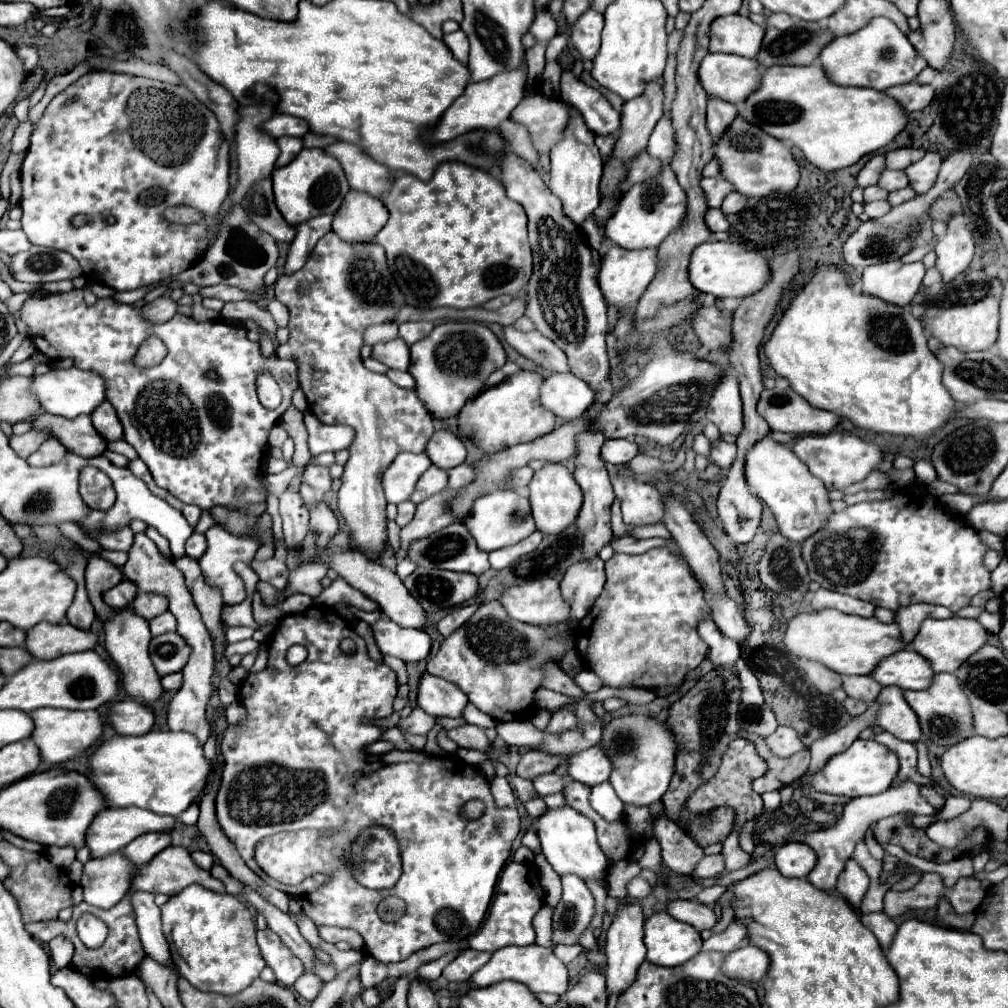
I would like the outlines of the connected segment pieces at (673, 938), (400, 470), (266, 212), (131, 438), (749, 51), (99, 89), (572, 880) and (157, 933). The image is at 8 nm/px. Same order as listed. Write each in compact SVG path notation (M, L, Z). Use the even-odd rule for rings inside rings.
M657 912L645 920L645 936L643 942L647 946L647 962L657 966L681 966L687 960L691 960L701 950L701 936L699 932L675 918L669 918L667 912Z
M399 452L395 460L389 464L389 468L383 472L383 490L387 496L387 502L401 504L411 498L417 480L423 476L423 472L433 462L425 452L411 454L411 452Z
M271 176L257 180L249 192L245 194L241 206L249 214L249 218L265 232L269 232L277 242L291 242L295 236L295 228L289 226L283 216L279 214L273 190L271 190Z
M71 290L71 292L63 292L63 294L45 294L45 296L41 296L41 298L33 298L33 296L31 296L31 298L25 300L25 304L23 304L23 308L21 308L21 320L27 324L27 328L29 328L29 338L31 338L31 342L35 344L35 348L37 348L41 354L45 354L45 356L51 358L51 360L53 360L53 356L59 358L59 360L61 360L61 358L73 358L73 364L75 364L77 368L81 368L81 370L95 370L95 372L101 372L101 376L105 376L105 382L107 382L107 400L113 404L113 408L117 410L117 416L119 416L119 420L121 420L121 424L123 424L123 438L137 450L139 458L149 466L149 470L151 470L155 482L157 482L161 488L169 490L169 492L171 492L173 496L177 496L181 502L185 502L185 504L195 504L195 506L199 506L199 508L203 508L203 510L209 510L209 508L213 508L213 506L233 506L235 510L245 510L245 508L249 508L251 504L263 504L263 502L267 500L267 492L265 492L265 488L263 488L263 484L261 484L261 464L263 464L263 456L265 456L265 450L267 450L269 432L271 432L271 428L279 422L281 414L291 406L291 396L293 396L293 392L299 388L298 366L295 360L281 359L276 354L270 357L261 356L259 344L257 344L257 342L249 342L247 330L245 330L245 334L241 334L237 328L243 328L243 326L239 326L239 324L235 324L235 322L225 322L225 320L217 320L217 322L195 322L195 320L189 318L189 316L175 314L175 316L173 316L171 320L167 320L167 322L153 324L153 322L147 322L147 320L143 318L141 308L135 308L133 304L115 302L113 298L99 298L93 306L87 306L85 300L83 300L83 290ZM149 336L157 336L157 338L167 346L167 356L165 356L157 366L139 368L133 360L135 360L135 354L137 354L139 346L141 346ZM209 370L215 370L215 372L219 374L219 378L217 378L217 380L209 380L209 378L207 378L207 372L209 372ZM263 372L269 372L269 374L275 378L275 382L279 384L281 392L283 392L283 402L281 402L281 406L275 408L275 410L263 408L261 402L259 402L259 398L257 398L255 380L257 380L257 376L263 374ZM283 372L287 372L287 374L291 376L291 382L289 382L289 384L285 384L285 382L281 380L281 374L283 374ZM241 484L247 486L247 496L245 496L245 498L235 498L235 488L241 486Z
M741 14L717 18L711 24L711 52L739 54L745 58L755 58L761 50L765 28L751 22Z
M107 70L91 72L91 74L81 76L77 82L73 82L69 88L65 88L61 94L57 94L49 102L43 118L37 122L37 126L31 134L31 150L27 150L27 156L25 156L25 162L21 168L21 184L25 178L25 188L23 188L23 196L21 196L21 210L23 210L21 226L23 226L23 232L27 234L31 244L69 252L83 266L83 274L89 274L91 280L105 284L105 286L111 286L115 290L135 290L141 286L157 284L157 282L161 282L169 276L175 276L179 272L185 272L187 268L191 268L197 262L197 258L203 256L203 252L209 244L211 232L217 224L219 208L229 194L229 174L227 172L229 172L229 144L221 134L217 118L185 86L165 84L159 80L149 80L149 78L131 76L131 74L117 74L117 72L107 72ZM73 96L77 100L67 104ZM177 204L187 204L191 208L197 208L205 214L205 218L195 226L175 226L175 224L167 222L163 212L171 206L177 206ZM75 214L85 214L89 218L89 224L83 228L73 228L71 218ZM109 216L115 216L115 220L117 220L113 226L107 224Z
M575 874L561 876L563 898L553 914L553 942L555 944L577 944L579 934L589 928L595 900L585 882Z
M129 892L131 904L137 914L137 926L139 926L139 936L145 952L149 956L155 956L157 962L165 966L173 966L167 940L161 932L161 912L159 906L153 902L151 892Z

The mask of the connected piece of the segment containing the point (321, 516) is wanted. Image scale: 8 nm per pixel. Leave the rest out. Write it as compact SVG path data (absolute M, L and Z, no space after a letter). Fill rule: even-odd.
M319 502L315 508L309 508L311 510L311 522L309 522L309 528L315 530L319 534L319 540L317 544L323 546L325 542L329 542L331 536L335 536L339 524L337 524L337 518L333 516L333 512L327 508L325 502Z

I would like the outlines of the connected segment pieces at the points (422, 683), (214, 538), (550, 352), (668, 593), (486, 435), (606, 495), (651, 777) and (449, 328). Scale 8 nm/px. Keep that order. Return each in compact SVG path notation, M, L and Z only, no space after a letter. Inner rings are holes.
M423 672L419 680L419 690L417 690L417 704L433 716L449 716L449 718L459 718L463 708L467 706L467 696L449 680L433 676L429 672Z
M211 526L211 528L205 532L205 536L207 536L207 544L209 544L209 546L207 546L207 552L199 558L199 564L201 564L201 570L203 570L205 578L207 578L207 582L209 582L211 586L221 588L225 604L239 604L239 602L243 602L243 600L245 600L245 584L243 584L241 576L233 570L233 564L235 564L237 560L243 560L243 562L249 564L249 562L253 560L255 552L257 552L259 544L257 544L255 540L251 540L251 538L229 534L229 532L227 532L225 528L221 528L221 526Z
M505 326L503 330L505 330L505 340L519 354L527 356L535 364L539 364L543 370L551 370L551 372L567 372L569 370L565 352L561 352L561 348L557 348L539 330L521 332L521 330L513 328L513 326Z
M653 548L645 554L615 554L605 562L607 582L601 596L595 600L589 614L573 630L579 656L593 670L603 686L609 688L677 688L685 674L697 668L707 656L707 644L697 634L697 620L709 616L709 606L703 600L699 582L689 572L689 566L667 548Z
M519 370L513 376L507 376L501 384L487 388L475 396L459 414L459 430L465 436L479 436L477 448L483 452L497 452L499 448L509 448L523 444L551 432L555 428L557 416L547 410L539 400L539 390L545 382L545 376L533 370Z
M585 434L579 436L579 454L575 458L575 480L583 490L583 508L577 518L577 532L581 536L581 550L585 560L595 558L603 546L607 546L613 540L613 530L609 522L609 508L615 500L613 486L609 482L609 474L605 470L605 464L601 460L601 446L603 446L603 436L601 434Z
M645 714L617 716L603 726L599 746L607 752L613 764L609 782L623 802L649 806L667 792L669 782L675 774L677 744L673 732L665 722L659 722L657 718Z
M443 322L429 336L411 346L409 372L417 380L417 392L439 418L451 416L463 408L487 380L487 376L507 362L505 350L497 336L479 322Z

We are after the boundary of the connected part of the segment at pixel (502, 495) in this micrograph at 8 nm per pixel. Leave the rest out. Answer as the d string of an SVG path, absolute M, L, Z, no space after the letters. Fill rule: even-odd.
M497 490L489 496L481 496L481 500L473 504L473 512L469 514L469 520L465 520L465 526L469 528L469 532L473 532L477 546L485 552L517 544L535 530L529 498L521 496L515 490Z

